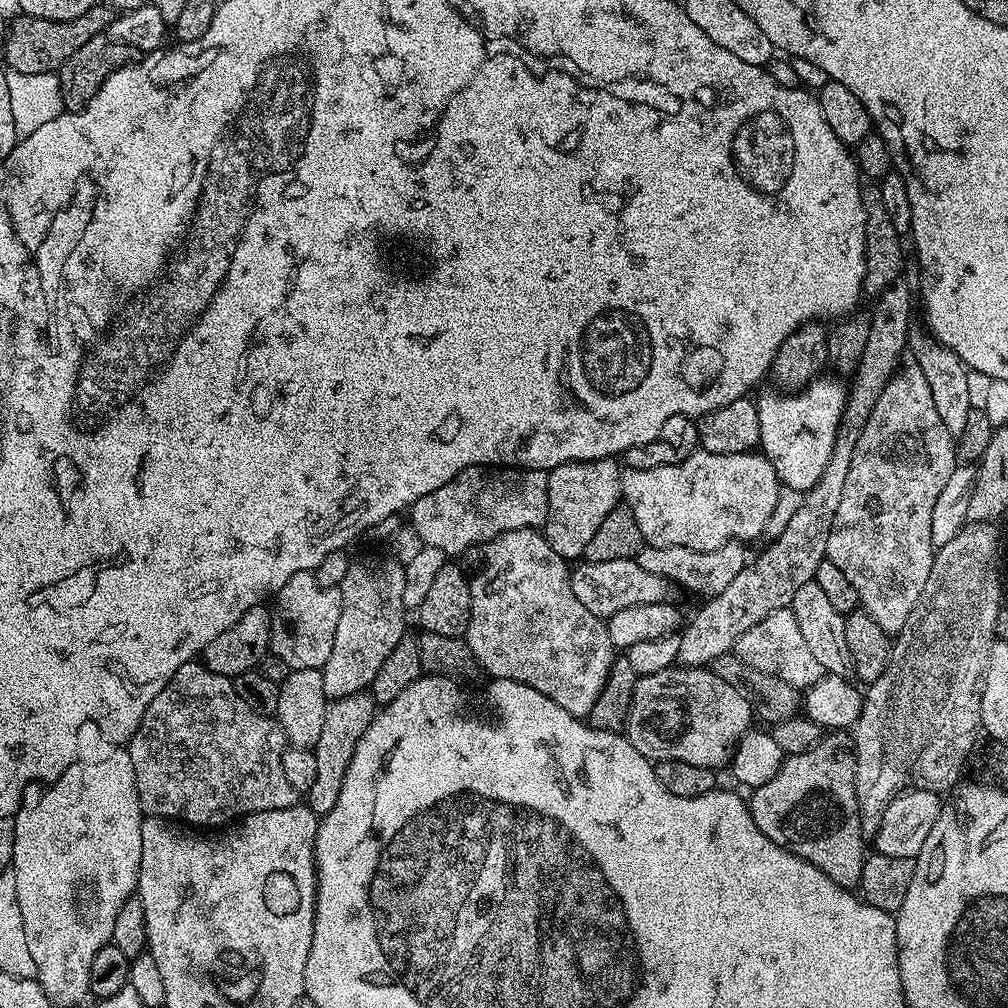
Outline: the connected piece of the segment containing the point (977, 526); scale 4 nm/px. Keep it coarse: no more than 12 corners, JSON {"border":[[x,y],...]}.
{"border":[[1000,544],[936,548],[854,725],[862,834],[961,783]]}

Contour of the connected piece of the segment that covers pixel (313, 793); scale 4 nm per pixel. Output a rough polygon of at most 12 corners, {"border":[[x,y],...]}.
{"border":[[371,691],[332,700],[306,794],[317,817],[334,810],[354,750],[378,711]]}

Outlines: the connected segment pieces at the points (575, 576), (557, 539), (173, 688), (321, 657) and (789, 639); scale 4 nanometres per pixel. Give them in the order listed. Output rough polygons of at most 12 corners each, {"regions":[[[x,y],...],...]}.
{"regions":[[[635,559],[580,562],[574,598],[601,618],[669,599]],[[583,460],[548,472],[543,533],[576,562],[621,503],[621,465]],[[178,666],[126,745],[144,816],[216,830],[298,794],[233,677]],[[299,572],[276,593],[271,655],[318,668],[334,650],[339,588]],[[791,607],[738,638],[747,667],[807,690],[826,675]]]}

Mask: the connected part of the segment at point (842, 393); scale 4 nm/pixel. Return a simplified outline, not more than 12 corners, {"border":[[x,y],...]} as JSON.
{"border":[[821,374],[756,400],[759,451],[808,493],[849,389]]}

